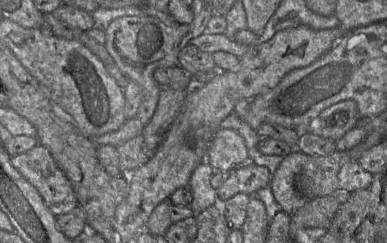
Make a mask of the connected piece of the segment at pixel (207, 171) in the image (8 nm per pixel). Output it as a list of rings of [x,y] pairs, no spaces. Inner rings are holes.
[[[207,161],[202,162],[192,173],[188,188],[192,193],[193,200],[190,208],[196,216],[209,206],[220,203],[217,191],[211,184],[212,176],[219,172],[228,172],[229,170],[218,170],[211,166]]]

